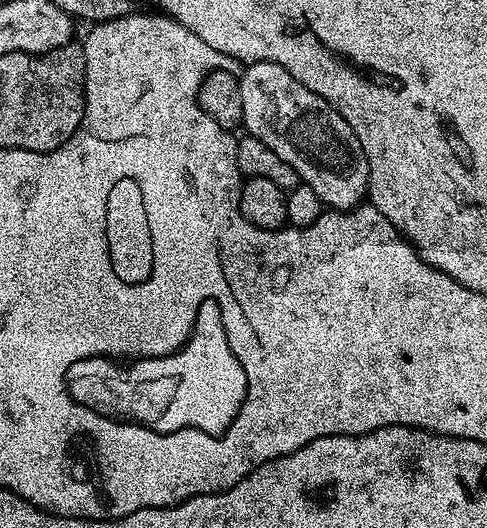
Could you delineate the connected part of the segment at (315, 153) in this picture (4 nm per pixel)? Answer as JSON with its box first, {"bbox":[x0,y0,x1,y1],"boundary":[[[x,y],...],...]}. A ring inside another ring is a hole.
{"bbox":[238,62,370,211],"boundary":[[[272,62],[247,64],[238,77],[238,86],[241,128],[260,143],[268,143],[293,172],[298,172],[297,180],[320,195],[323,206],[341,211],[363,204],[370,187],[368,159],[352,127],[323,97]]]}

